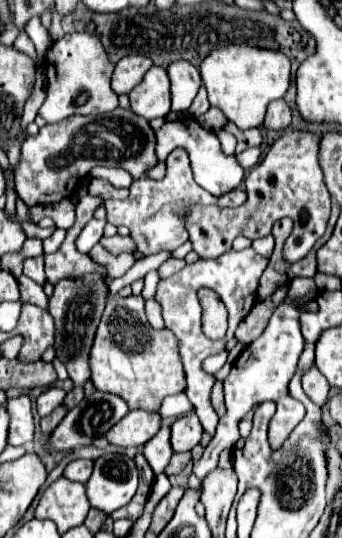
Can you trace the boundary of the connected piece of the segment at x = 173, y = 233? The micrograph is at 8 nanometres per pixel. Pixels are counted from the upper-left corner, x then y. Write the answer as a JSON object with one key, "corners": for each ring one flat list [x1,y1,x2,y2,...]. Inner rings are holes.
{"corners":[[175,149,167,157,167,175,161,181,151,179,135,179,129,187,129,197,123,201,105,201,107,209,107,221,113,225,125,225,131,229,131,239,135,241,137,251,143,255,153,255,159,251,173,251,179,245,183,245,189,239,187,227,185,227,185,213,187,205,217,205,217,207,239,207,247,195,241,189,233,189,221,197,211,195,203,187,199,187,193,181,191,163,187,159,187,151]]}

